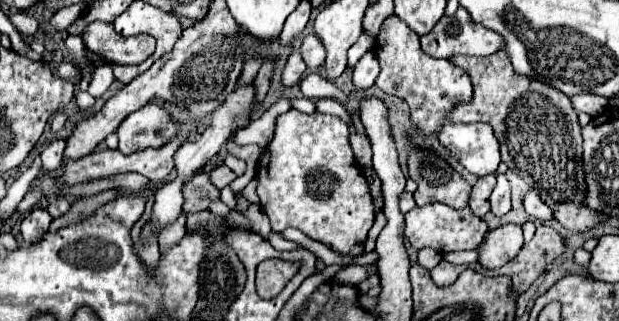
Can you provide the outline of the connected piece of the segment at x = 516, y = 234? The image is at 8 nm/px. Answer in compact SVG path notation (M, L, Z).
M500 225L494 231L488 231L482 247L480 247L480 259L478 263L486 269L498 269L508 259L516 257L522 249L522 227L520 225Z

